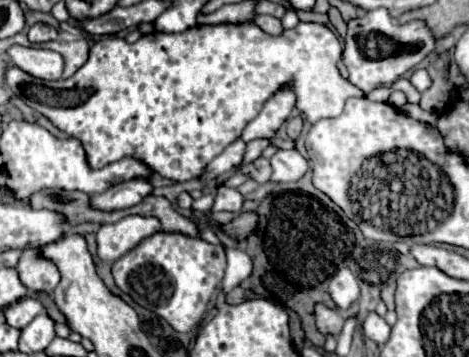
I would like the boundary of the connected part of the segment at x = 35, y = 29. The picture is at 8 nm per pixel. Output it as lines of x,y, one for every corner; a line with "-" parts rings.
37,23
29,29
27,33
31,43
45,43
45,41
55,41
57,39
57,29
45,25
45,23

